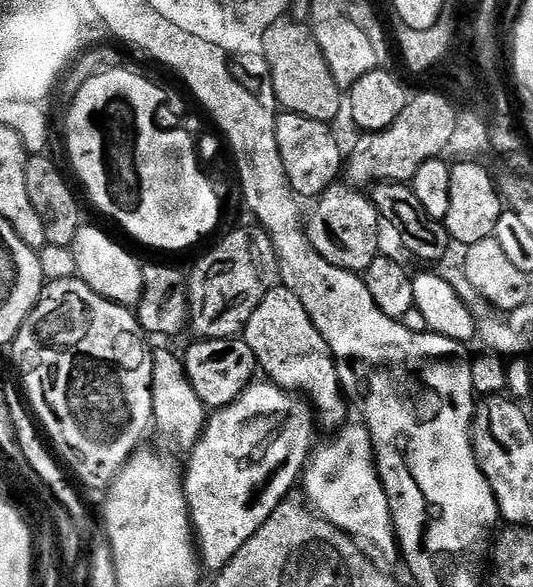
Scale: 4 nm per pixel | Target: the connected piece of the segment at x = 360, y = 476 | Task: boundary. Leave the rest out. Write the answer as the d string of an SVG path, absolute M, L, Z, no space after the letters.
M364 425L350 426L343 426L337 432L338 439L324 444L319 451L317 448L311 454L300 483L306 486L305 498L309 506L322 518L354 540L361 541L367 548L375 547L380 554L390 555L393 551L397 552L399 546L390 502L378 476L370 430Z

